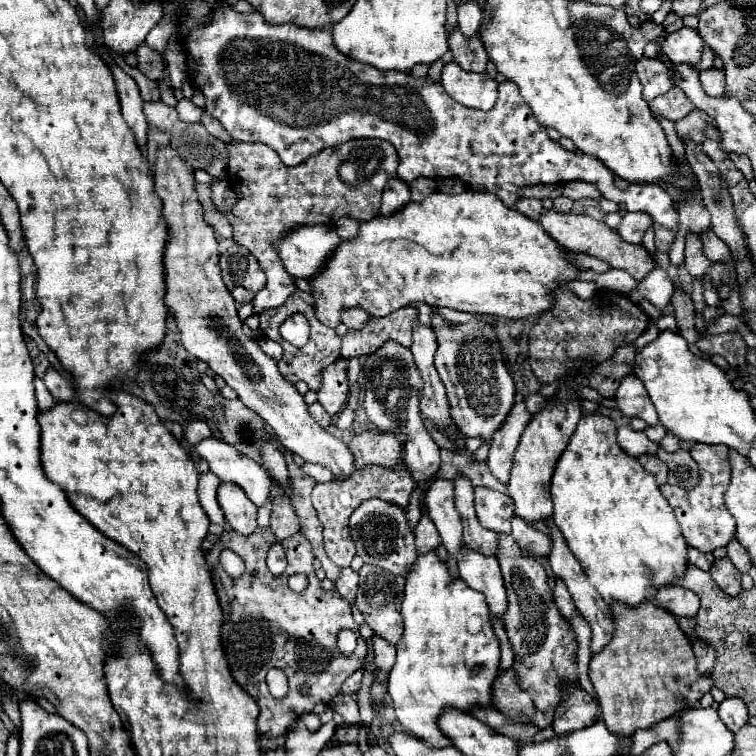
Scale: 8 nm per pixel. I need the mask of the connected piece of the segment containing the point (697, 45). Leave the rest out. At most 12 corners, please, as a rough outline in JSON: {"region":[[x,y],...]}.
{"region":[[680,28],[662,42],[672,64],[698,66],[704,40],[694,28]]}

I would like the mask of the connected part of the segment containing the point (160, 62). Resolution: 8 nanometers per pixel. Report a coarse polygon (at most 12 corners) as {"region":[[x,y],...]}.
{"region":[[142,44],[136,50],[138,70],[156,82],[164,80],[164,58]]}

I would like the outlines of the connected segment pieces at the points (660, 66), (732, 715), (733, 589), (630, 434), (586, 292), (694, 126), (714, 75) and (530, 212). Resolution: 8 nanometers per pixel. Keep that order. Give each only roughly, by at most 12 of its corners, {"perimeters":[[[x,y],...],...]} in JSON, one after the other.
{"perimeters":[[[640,58],[636,74],[646,102],[674,88],[674,74],[658,58]],[[726,698],[718,716],[730,732],[748,722],[746,704],[740,698]],[[728,556],[710,568],[714,582],[730,596],[740,594],[740,570]],[[630,426],[616,430],[628,456],[656,454],[658,444]],[[568,282],[566,288],[584,300],[598,290],[594,282]],[[692,110],[676,132],[696,144],[704,142],[704,128],[712,126],[702,110]],[[702,70],[708,96],[724,96],[724,70]],[[518,198],[516,210],[538,220],[542,202]]]}

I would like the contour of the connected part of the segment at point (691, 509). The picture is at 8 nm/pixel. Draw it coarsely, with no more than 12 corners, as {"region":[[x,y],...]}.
{"region":[[694,444],[694,490],[662,486],[688,546],[712,552],[736,534],[724,506],[728,448]]}

